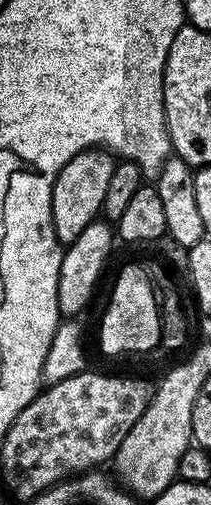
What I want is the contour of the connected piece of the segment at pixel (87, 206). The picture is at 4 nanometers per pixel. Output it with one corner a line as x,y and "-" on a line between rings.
103,149
83,151
66,161
66,165
52,183
52,224
56,240
61,245
78,241
82,229
97,222
98,216
103,212
106,188
110,185
110,177
116,165
117,160

